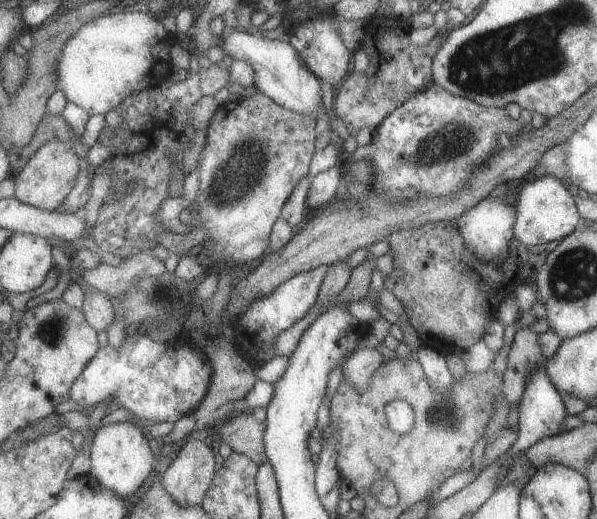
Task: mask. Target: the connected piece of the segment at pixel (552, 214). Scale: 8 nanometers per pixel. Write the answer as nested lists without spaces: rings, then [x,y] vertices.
[[[552,175],[529,177],[521,181],[514,206],[517,208],[517,217],[513,238],[526,246],[560,241],[581,226],[581,214],[575,198],[568,191],[568,184]]]

